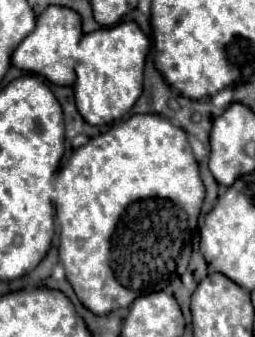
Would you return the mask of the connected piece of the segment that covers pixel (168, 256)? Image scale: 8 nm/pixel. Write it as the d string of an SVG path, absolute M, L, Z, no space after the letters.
M132 115L116 125L112 125L106 133L100 133L98 137L92 137L86 145L74 151L70 161L62 167L56 191L54 191L54 203L56 203L56 219L60 223L60 263L66 269L66 279L74 287L74 293L78 295L80 303L90 309L96 315L106 315L114 309L128 307L136 297L162 291L170 285L170 281L176 277L176 261L182 255L188 237L194 237L196 233L196 221L200 215L200 207L204 201L204 185L198 173L198 163L194 159L194 153L188 145L186 133L172 125L168 119L162 119L160 115Z

